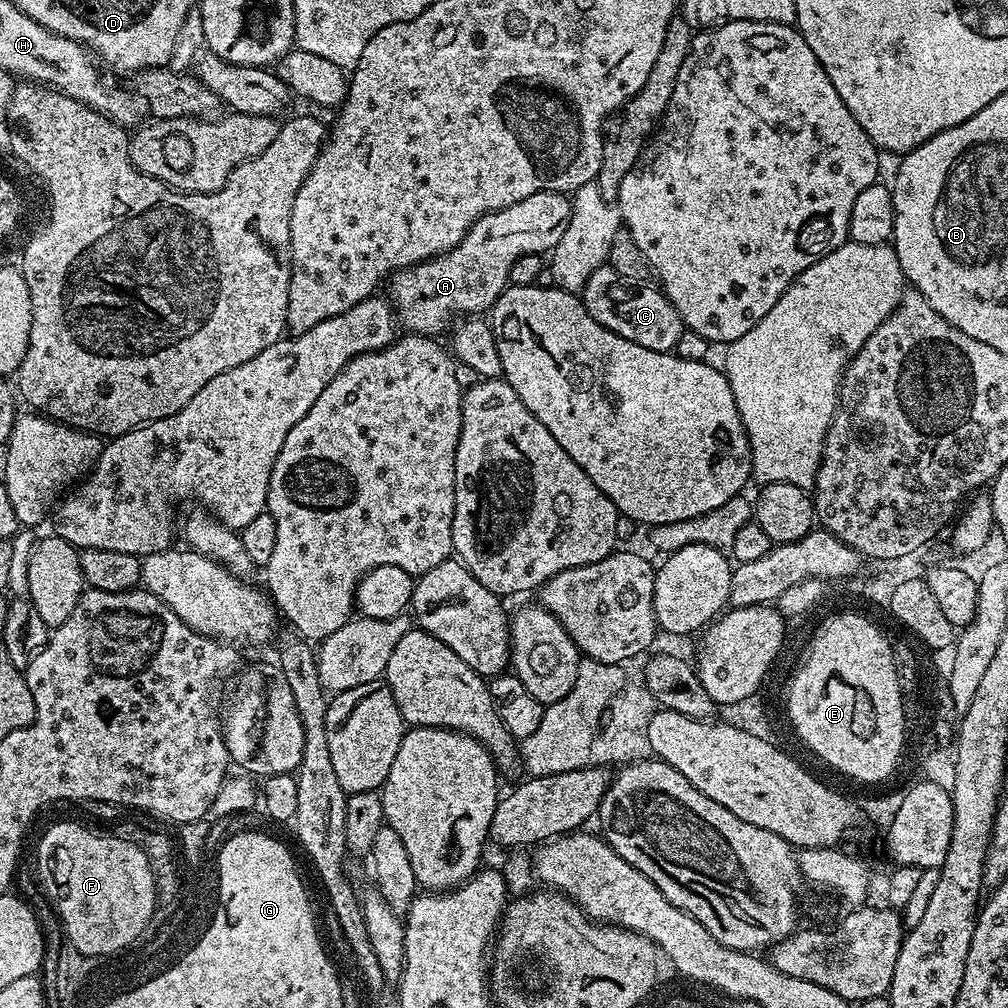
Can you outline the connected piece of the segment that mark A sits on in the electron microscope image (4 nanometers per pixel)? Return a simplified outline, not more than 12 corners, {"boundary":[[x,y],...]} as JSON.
{"boundary":[[539,192],[391,274],[409,333],[487,313],[520,256],[551,253],[572,202]]}

